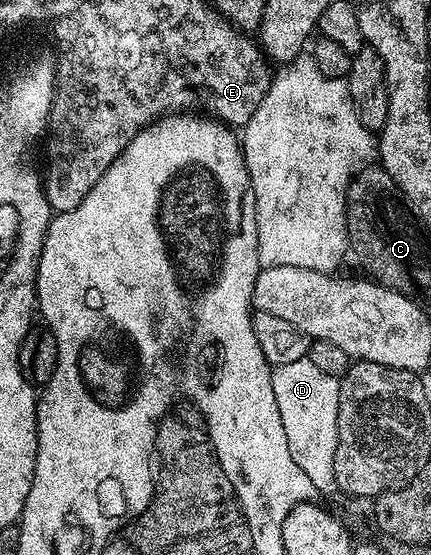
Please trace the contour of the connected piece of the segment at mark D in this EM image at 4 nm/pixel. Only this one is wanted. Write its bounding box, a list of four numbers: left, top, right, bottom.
[271,359,341,496]

